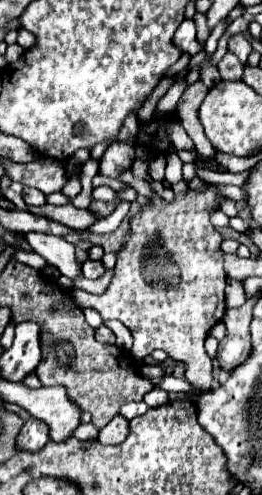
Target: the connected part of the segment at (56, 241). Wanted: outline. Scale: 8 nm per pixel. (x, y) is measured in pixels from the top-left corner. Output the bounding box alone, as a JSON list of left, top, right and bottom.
[26,233,82,281]

